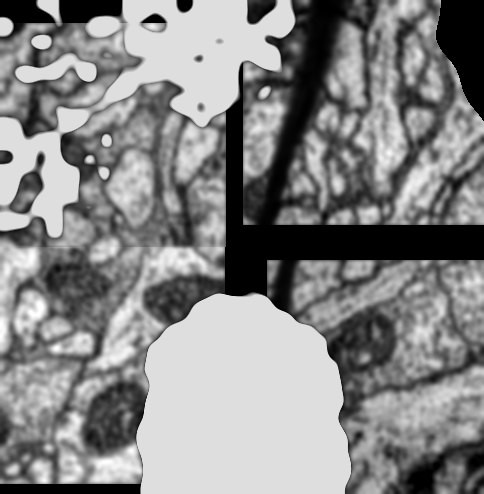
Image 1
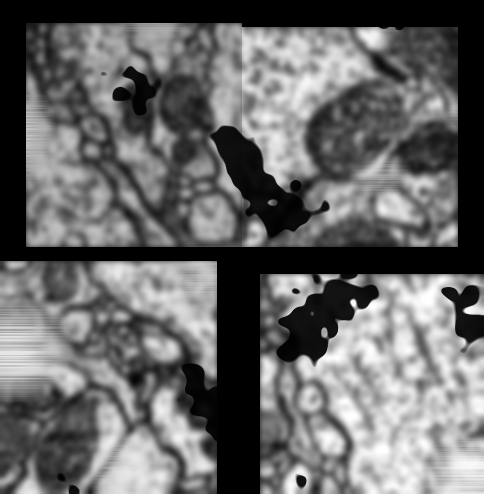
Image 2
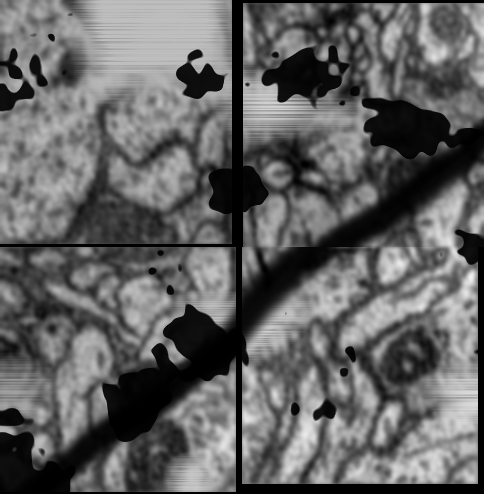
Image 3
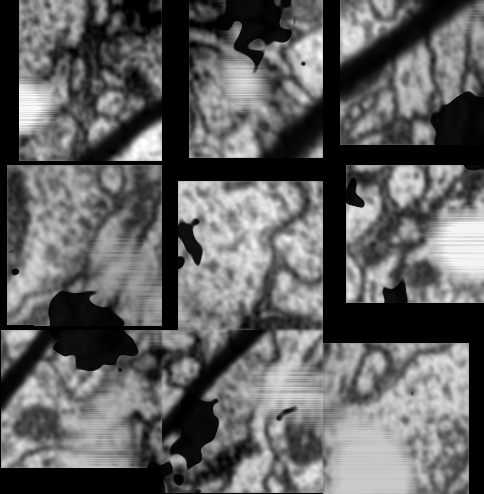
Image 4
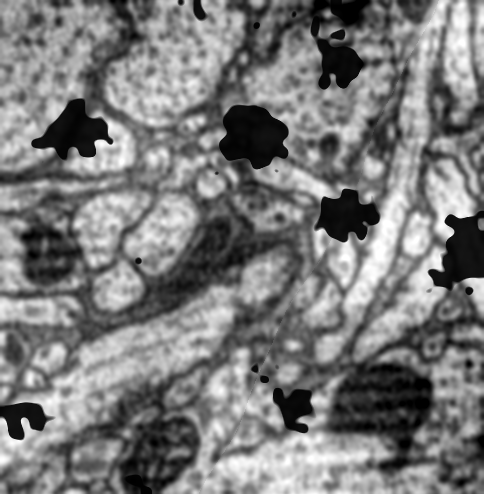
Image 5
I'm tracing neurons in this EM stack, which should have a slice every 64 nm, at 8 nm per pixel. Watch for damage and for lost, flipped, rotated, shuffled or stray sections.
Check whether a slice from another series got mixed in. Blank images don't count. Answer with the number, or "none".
2

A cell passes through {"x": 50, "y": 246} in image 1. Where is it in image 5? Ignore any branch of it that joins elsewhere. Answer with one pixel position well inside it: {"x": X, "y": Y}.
{"x": 97, "y": 227}

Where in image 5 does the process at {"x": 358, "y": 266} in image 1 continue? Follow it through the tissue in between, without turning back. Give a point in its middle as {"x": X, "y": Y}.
{"x": 418, "y": 237}

